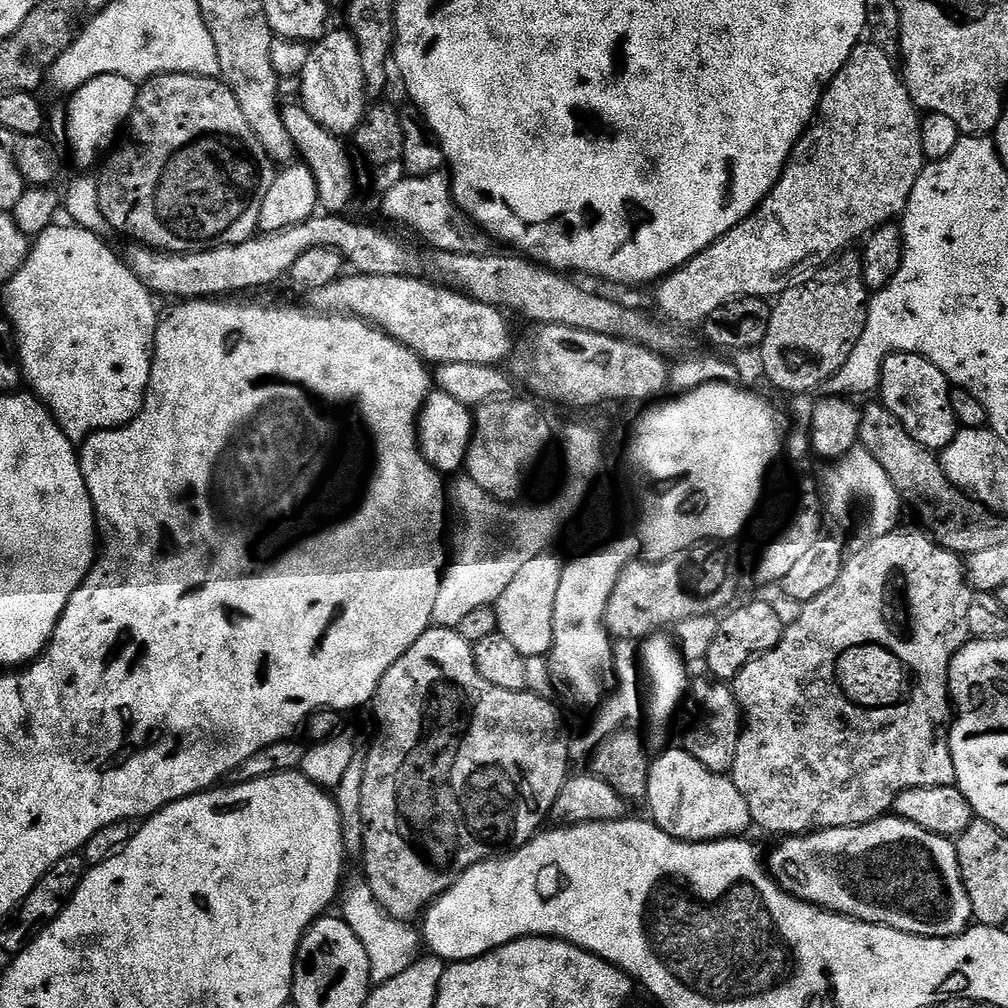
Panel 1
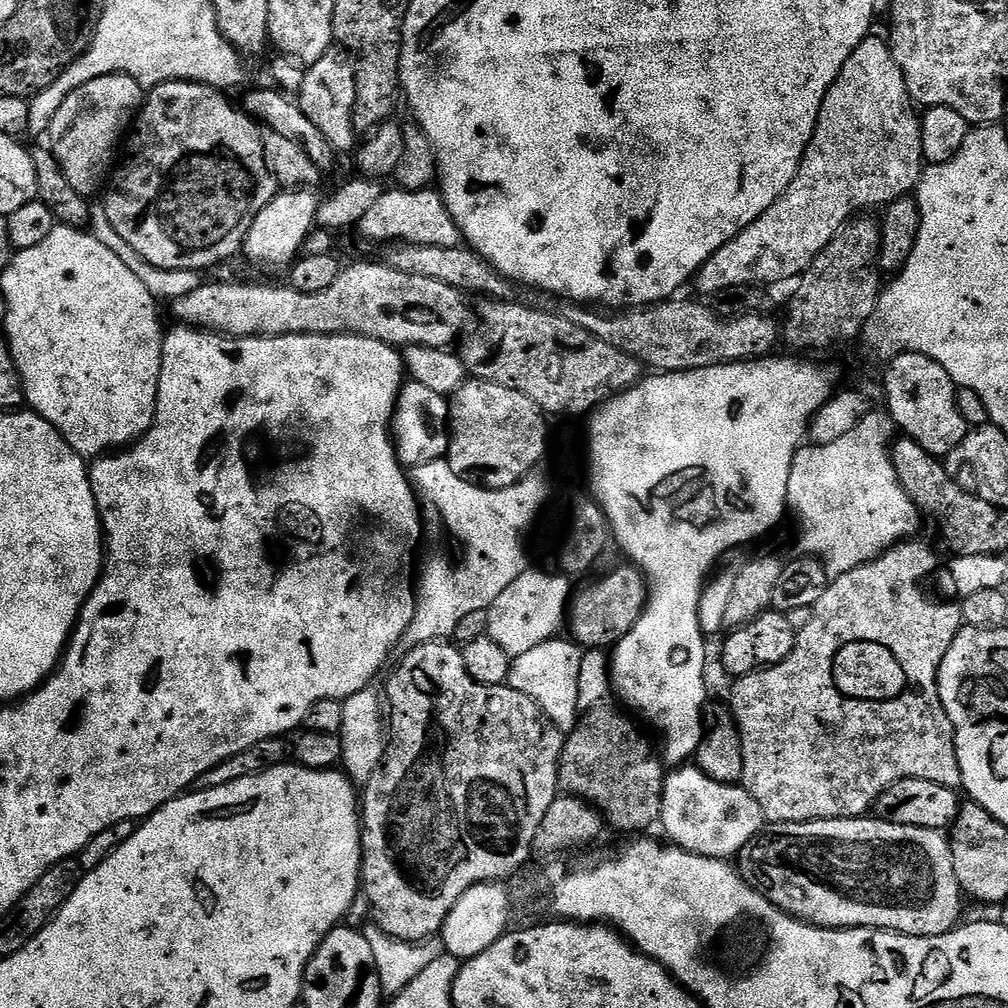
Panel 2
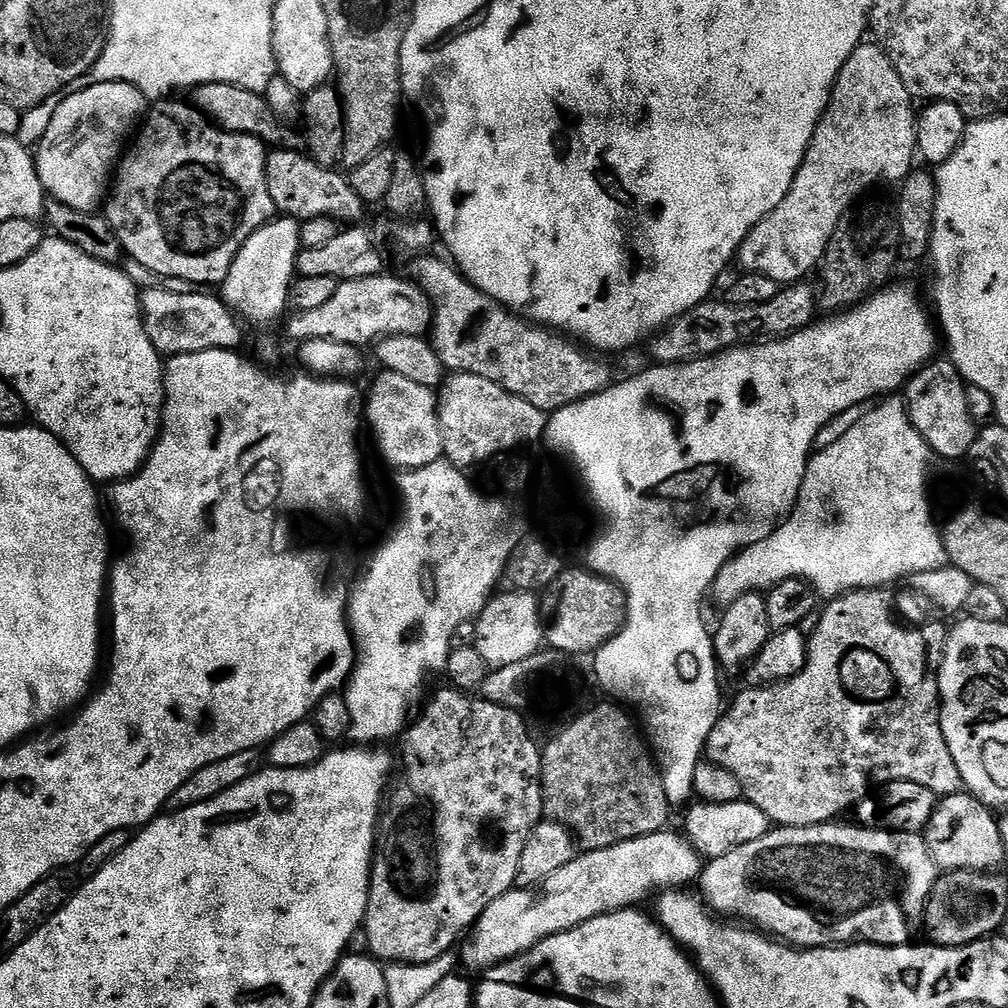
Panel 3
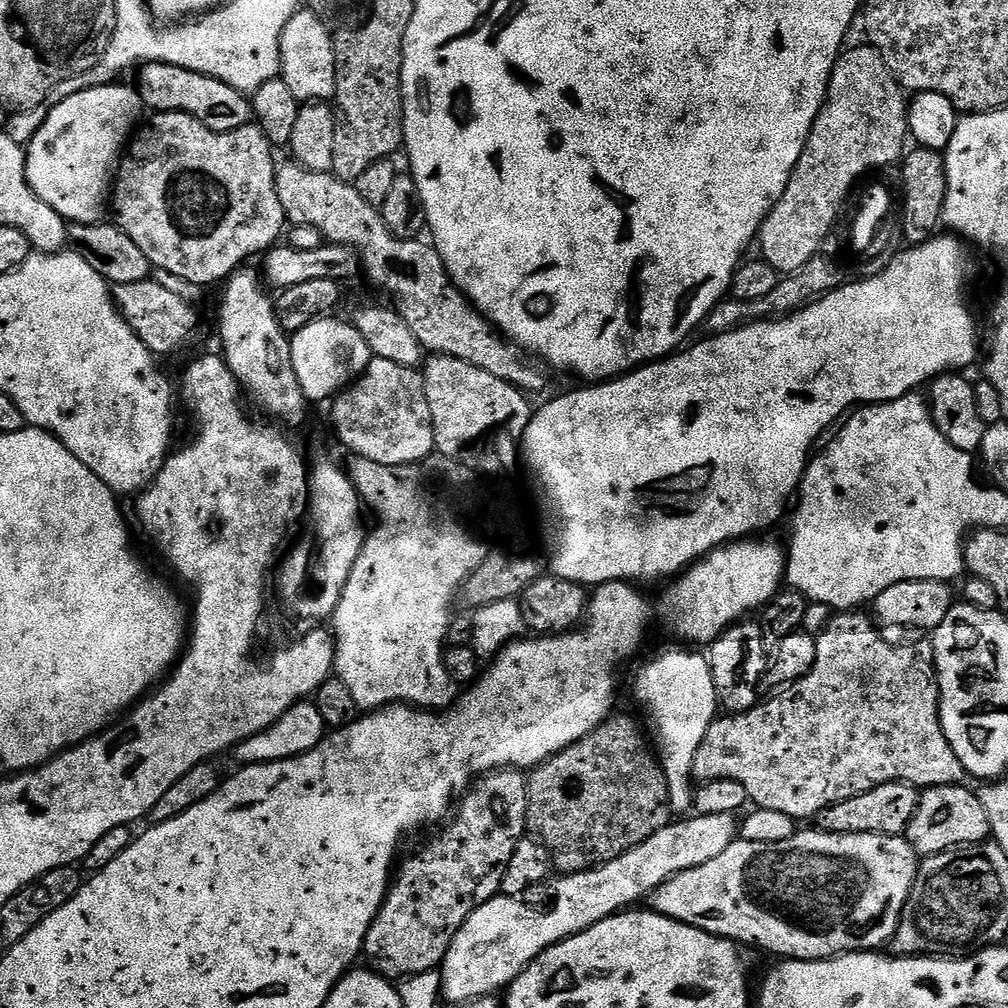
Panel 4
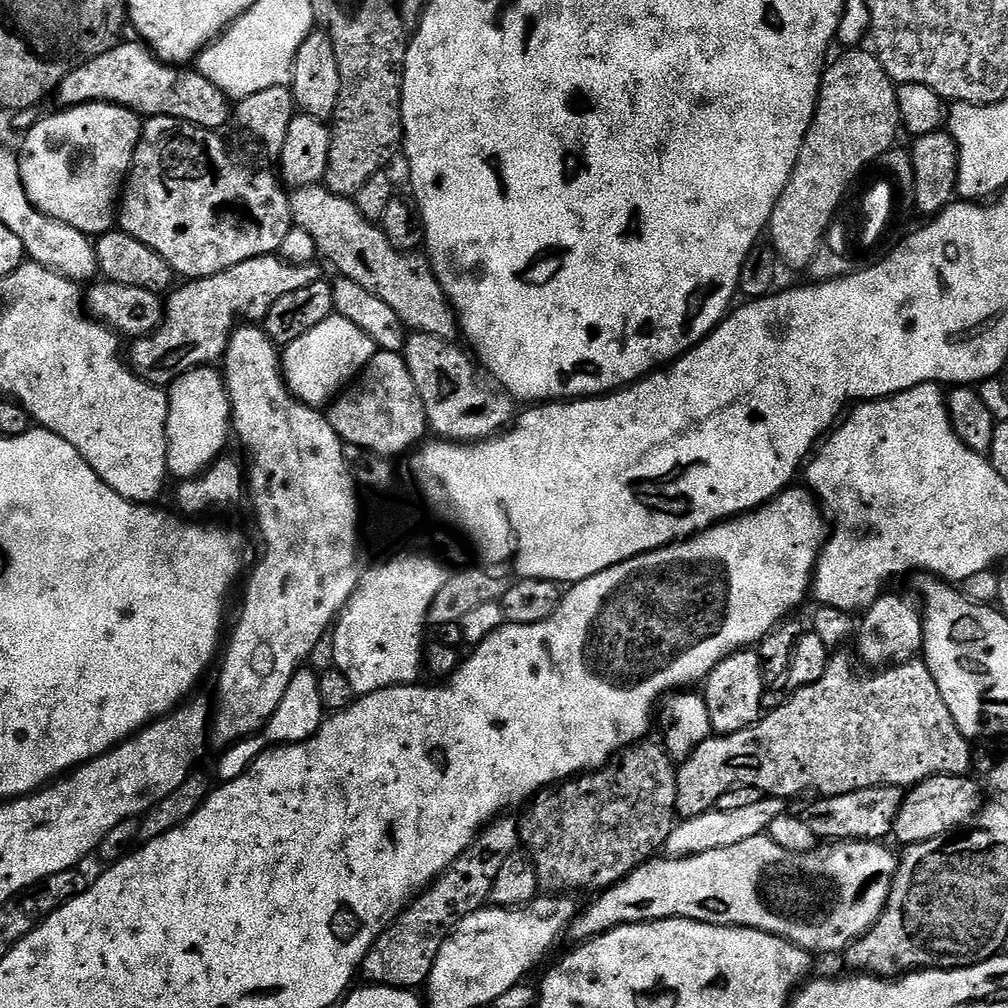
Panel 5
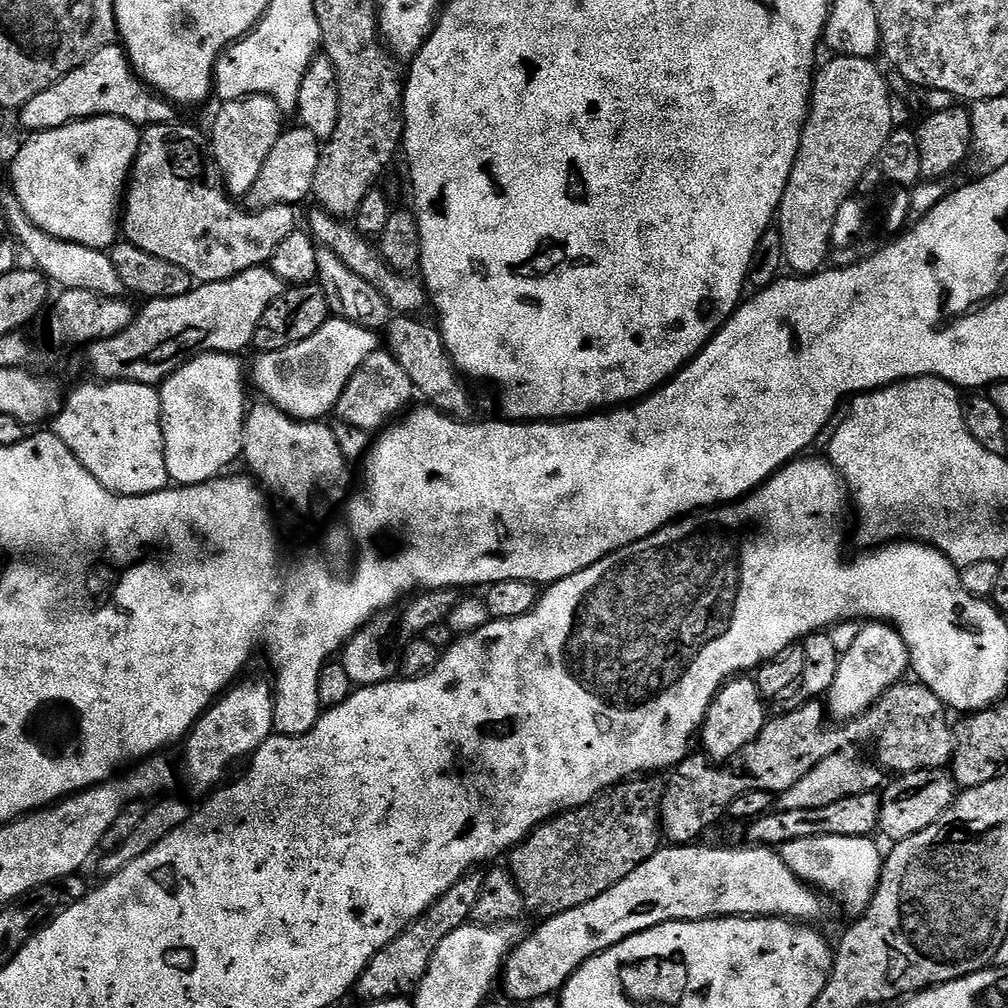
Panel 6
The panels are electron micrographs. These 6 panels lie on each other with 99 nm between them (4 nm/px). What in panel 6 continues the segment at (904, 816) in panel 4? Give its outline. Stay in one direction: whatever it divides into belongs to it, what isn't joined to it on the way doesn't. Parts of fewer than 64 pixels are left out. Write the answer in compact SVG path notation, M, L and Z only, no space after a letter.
M876 792L854 794L850 798L838 798L830 806L817 806L810 810L773 810L757 816L747 825L747 843L752 846L779 846L794 842L794 838L862 838L872 836L880 826L880 796Z

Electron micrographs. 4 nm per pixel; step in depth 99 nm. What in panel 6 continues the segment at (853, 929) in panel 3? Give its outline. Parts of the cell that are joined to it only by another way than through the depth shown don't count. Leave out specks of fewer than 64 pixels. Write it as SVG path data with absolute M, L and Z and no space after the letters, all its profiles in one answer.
M661 846L634 874L622 878L606 894L598 894L574 910L549 916L532 936L525 935L508 953L504 961L502 985L512 1000L533 1002L544 995L559 993L564 984L590 958L599 952L618 946L626 938L650 930L671 920L715 920L722 916L778 916L793 922L816 922L824 916L821 893L805 884L782 862L779 851L772 846L743 846L744 848L700 848L701 846Z

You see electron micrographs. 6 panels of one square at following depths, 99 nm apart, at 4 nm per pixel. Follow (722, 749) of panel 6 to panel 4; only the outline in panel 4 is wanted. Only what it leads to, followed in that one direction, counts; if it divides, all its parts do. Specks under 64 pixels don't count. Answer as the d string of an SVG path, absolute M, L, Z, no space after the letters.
M744 620L732 625L718 639L713 640L707 651L710 674L714 678L714 690L716 691L716 703L725 713L735 714L737 712L748 712L755 708L758 703L760 688L764 674L768 670L769 661L763 648L761 628L757 621Z

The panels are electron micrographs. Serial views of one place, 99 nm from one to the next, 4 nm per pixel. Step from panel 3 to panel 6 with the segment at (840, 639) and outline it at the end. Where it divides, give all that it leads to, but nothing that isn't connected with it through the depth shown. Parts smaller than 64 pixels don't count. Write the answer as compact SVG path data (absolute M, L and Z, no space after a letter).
M901 682L887 688L880 695L872 707L864 711L862 716L855 720L844 723L830 722L826 715L826 708L820 702L808 702L804 708L796 708L785 716L773 715L764 729L752 742L746 745L738 754L734 754L726 763L721 766L713 762L703 754L689 754L684 761L676 765L672 776L664 784L664 797L660 803L660 831L663 839L672 846L692 846L707 828L712 828L720 819L725 819L730 802L747 792L770 792L779 794L790 790L798 778L806 778L818 762L838 754L841 750L851 749L852 744L865 744L868 748L876 751L874 760L881 769L892 774L903 774L905 772L917 772L923 768L935 768L944 770L952 763L956 738L953 725L948 725L949 713L946 705L927 688L919 682Z

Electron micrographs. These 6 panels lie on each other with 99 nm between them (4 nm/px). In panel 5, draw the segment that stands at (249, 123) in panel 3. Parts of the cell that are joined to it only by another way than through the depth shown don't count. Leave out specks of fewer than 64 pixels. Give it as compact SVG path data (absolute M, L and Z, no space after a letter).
M121 42L106 50L106 54L98 54L98 58L66 74L54 93L55 99L60 99L64 108L79 104L117 104L141 118L165 116L213 130L223 129L227 120L229 123L230 101L214 82L207 80L195 67L165 64L147 44L135 43Z

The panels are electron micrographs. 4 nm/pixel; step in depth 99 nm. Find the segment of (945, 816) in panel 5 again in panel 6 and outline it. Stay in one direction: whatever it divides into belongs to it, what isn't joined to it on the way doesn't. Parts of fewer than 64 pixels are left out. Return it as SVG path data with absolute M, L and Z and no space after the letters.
M923 768L889 779L880 796L879 835L889 836L889 841L895 842L926 830L926 826L942 818L942 814L951 806L957 795L958 789L951 775L944 770Z

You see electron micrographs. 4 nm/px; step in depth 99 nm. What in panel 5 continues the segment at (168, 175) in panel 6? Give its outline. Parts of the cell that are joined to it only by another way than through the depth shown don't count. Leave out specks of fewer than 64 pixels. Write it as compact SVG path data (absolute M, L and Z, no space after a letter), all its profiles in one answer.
M153 116L145 119L140 130L140 141L132 155L132 168L128 172L127 181L122 189L122 199L118 204L119 227L126 234L138 238L138 242L142 242L142 246L150 246L162 258L166 258L173 273L177 277L184 276L180 278L200 280L203 276L213 276L222 270L230 270L230 266L238 266L238 262L279 253L286 234L290 234L290 230L294 227L288 201L289 193L286 191L285 185L275 175L272 177L268 172L255 172L250 165L235 160L231 150L228 149L227 142L220 135L219 131L200 128L197 124L191 124L185 120L175 120L165 116Z

